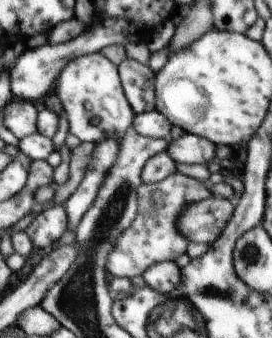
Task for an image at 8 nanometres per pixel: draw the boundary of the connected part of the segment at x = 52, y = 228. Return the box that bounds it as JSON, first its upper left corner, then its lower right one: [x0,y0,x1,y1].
[25,205,68,249]

